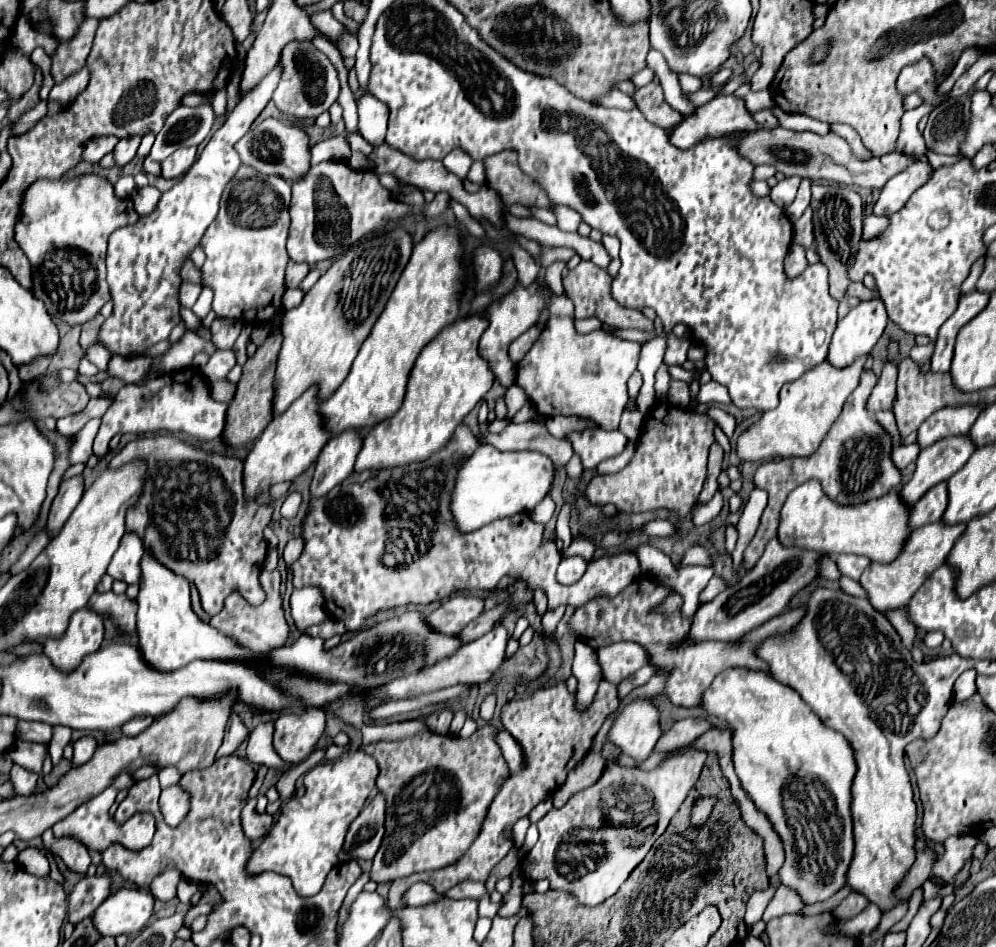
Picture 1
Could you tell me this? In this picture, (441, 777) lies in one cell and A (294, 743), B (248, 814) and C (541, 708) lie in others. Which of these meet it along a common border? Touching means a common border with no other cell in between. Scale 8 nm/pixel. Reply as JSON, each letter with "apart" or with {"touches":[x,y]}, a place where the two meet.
{"A":"apart","B":"apart","C":{"touches":[468,848]}}

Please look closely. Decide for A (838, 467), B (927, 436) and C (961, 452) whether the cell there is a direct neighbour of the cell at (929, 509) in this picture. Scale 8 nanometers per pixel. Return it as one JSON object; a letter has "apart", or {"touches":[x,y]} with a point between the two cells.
{"A":"apart","B":"apart","C":{"touches":[926,492]}}

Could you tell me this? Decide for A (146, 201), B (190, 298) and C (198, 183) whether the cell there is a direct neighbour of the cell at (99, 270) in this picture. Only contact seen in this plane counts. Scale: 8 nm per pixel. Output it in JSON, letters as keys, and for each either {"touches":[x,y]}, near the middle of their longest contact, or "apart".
{"A":{"touches":[134,206]},"B":"apart","C":{"touches":[107,249]}}

